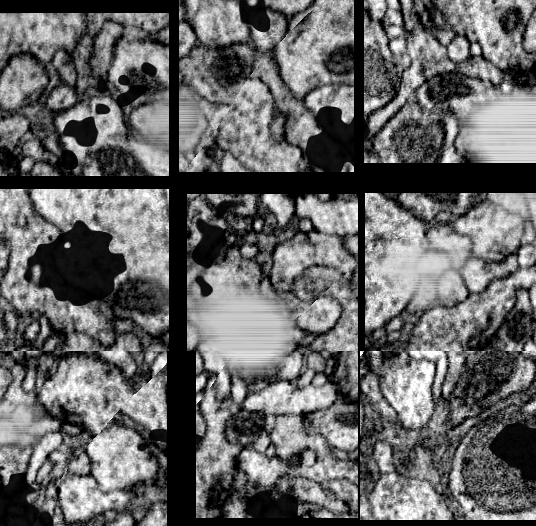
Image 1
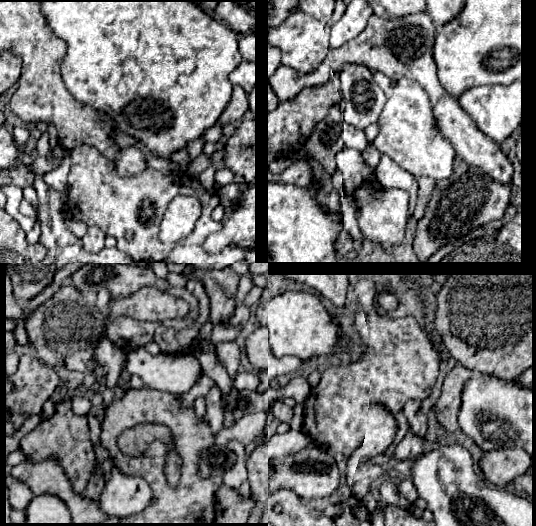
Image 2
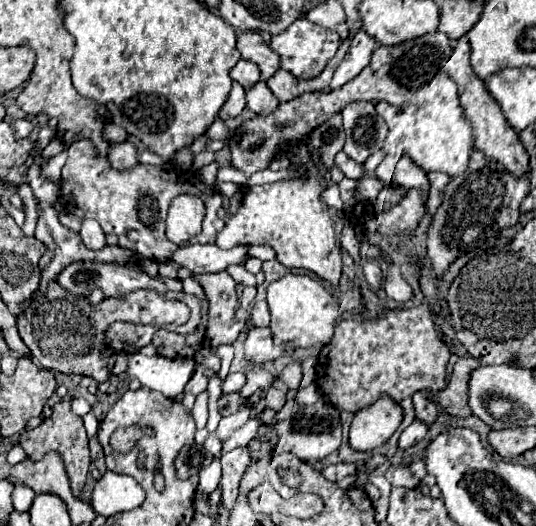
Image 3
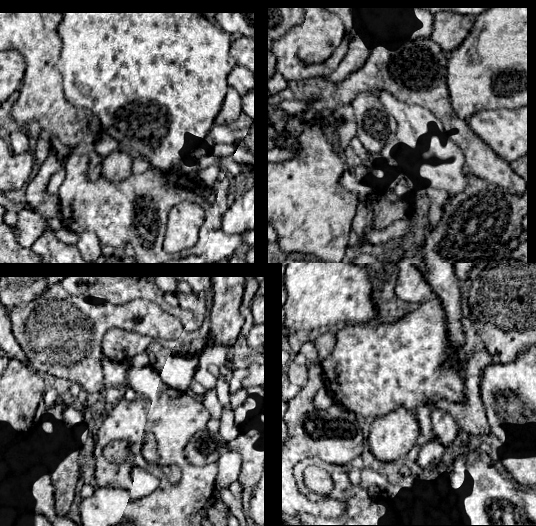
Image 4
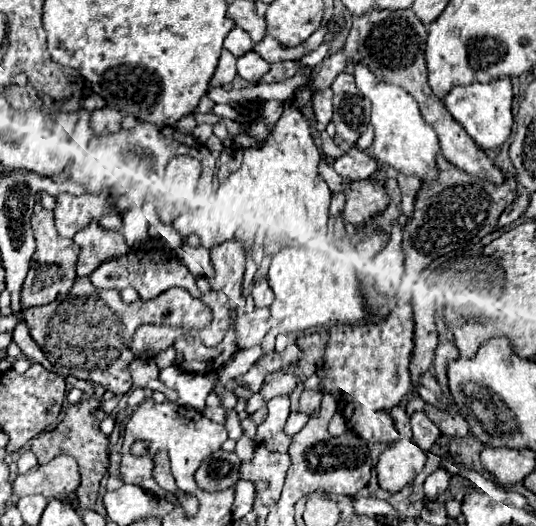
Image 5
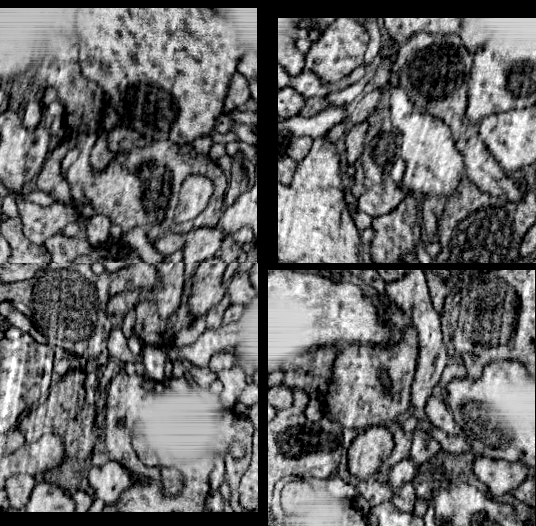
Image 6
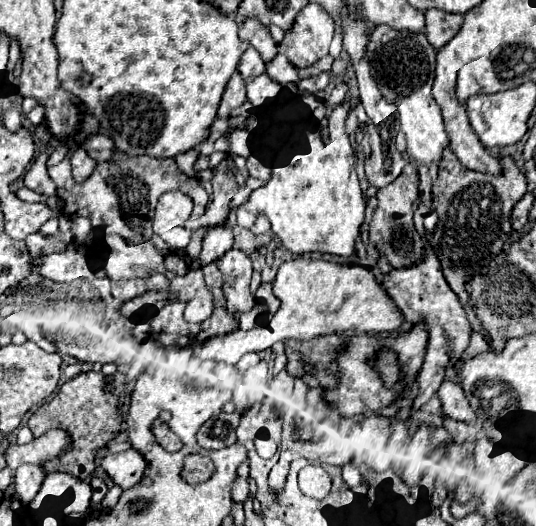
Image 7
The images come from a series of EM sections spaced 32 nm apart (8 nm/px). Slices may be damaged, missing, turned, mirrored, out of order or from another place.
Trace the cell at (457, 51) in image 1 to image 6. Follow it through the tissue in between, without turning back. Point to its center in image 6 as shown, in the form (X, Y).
(98, 230)

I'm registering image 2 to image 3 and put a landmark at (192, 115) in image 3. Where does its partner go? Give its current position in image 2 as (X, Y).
(193, 120)

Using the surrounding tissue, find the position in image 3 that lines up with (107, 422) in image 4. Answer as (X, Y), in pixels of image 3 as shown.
(115, 411)

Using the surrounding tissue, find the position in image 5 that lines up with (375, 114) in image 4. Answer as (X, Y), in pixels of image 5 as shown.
(352, 96)

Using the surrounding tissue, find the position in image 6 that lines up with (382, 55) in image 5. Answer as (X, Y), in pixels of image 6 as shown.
(424, 84)

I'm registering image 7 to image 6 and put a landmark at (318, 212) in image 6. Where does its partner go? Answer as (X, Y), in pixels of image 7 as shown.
(325, 184)

